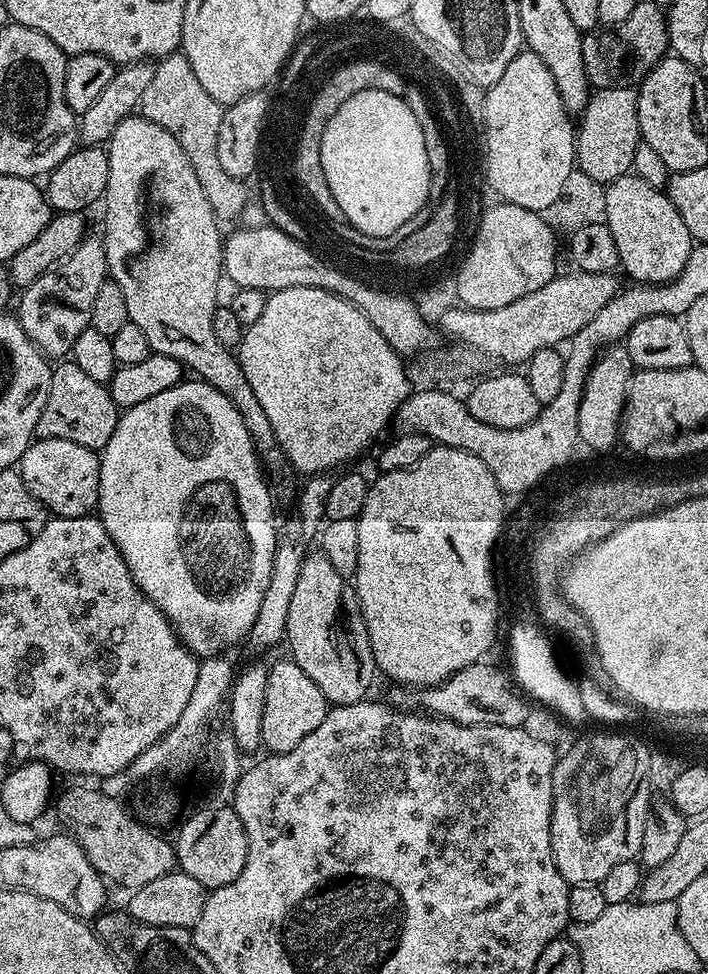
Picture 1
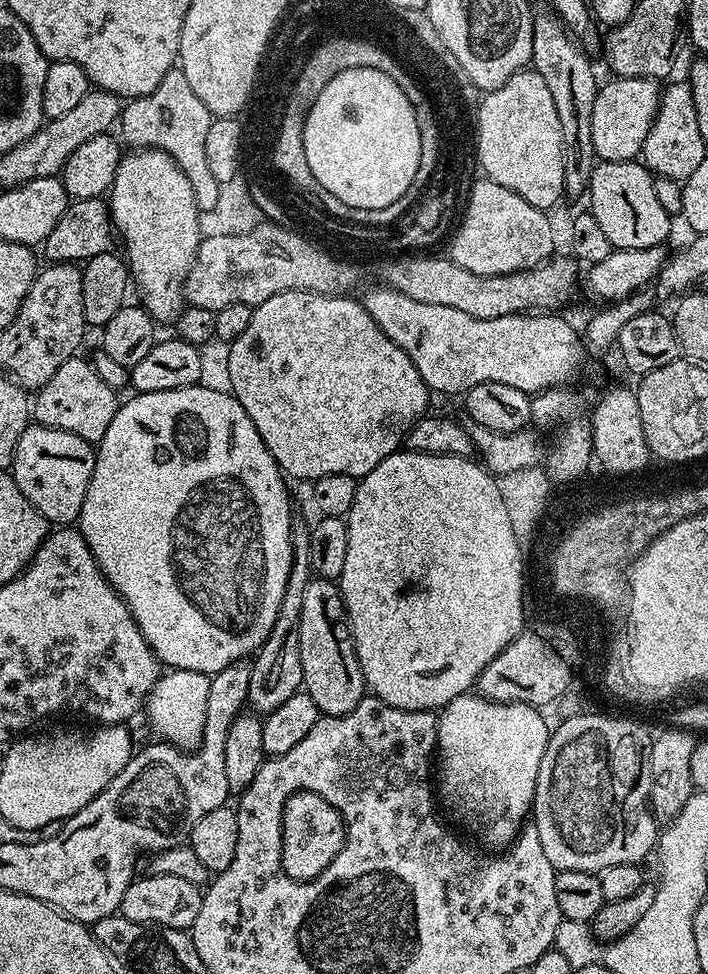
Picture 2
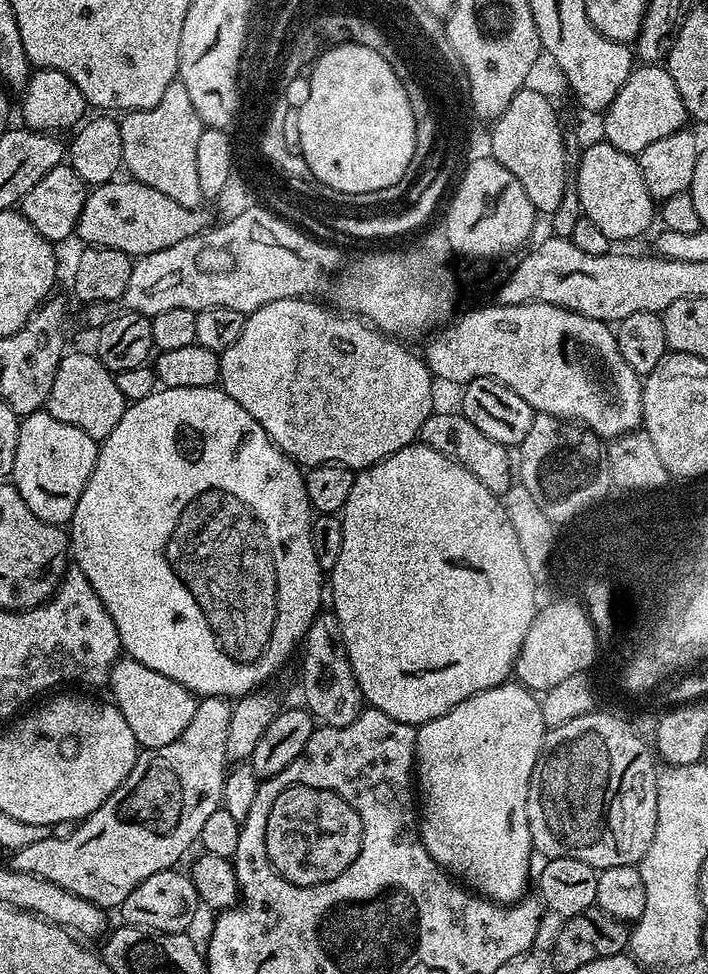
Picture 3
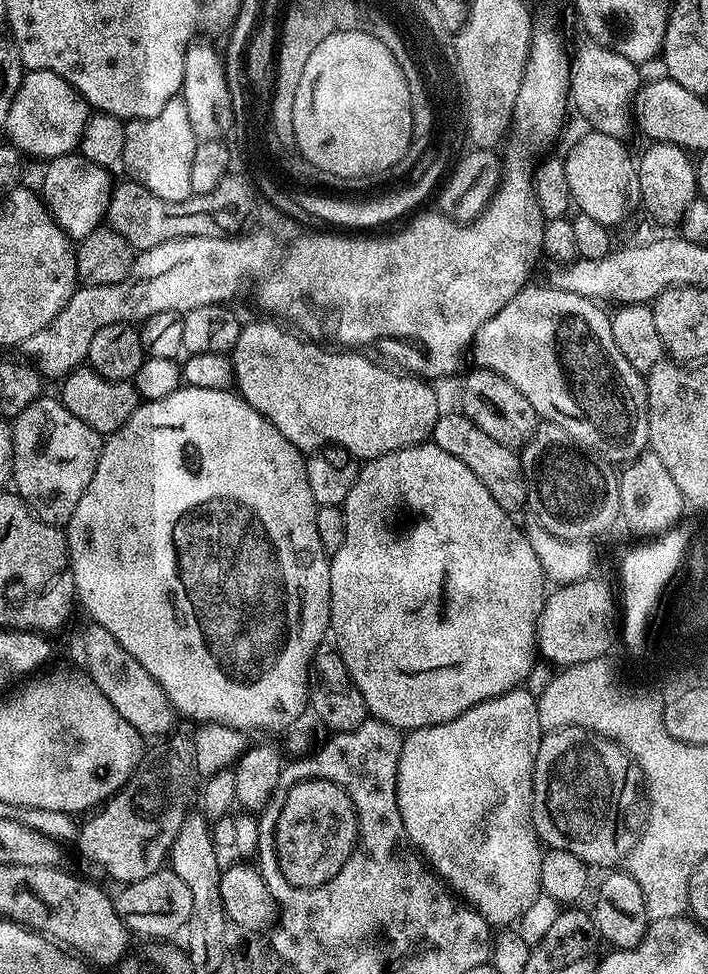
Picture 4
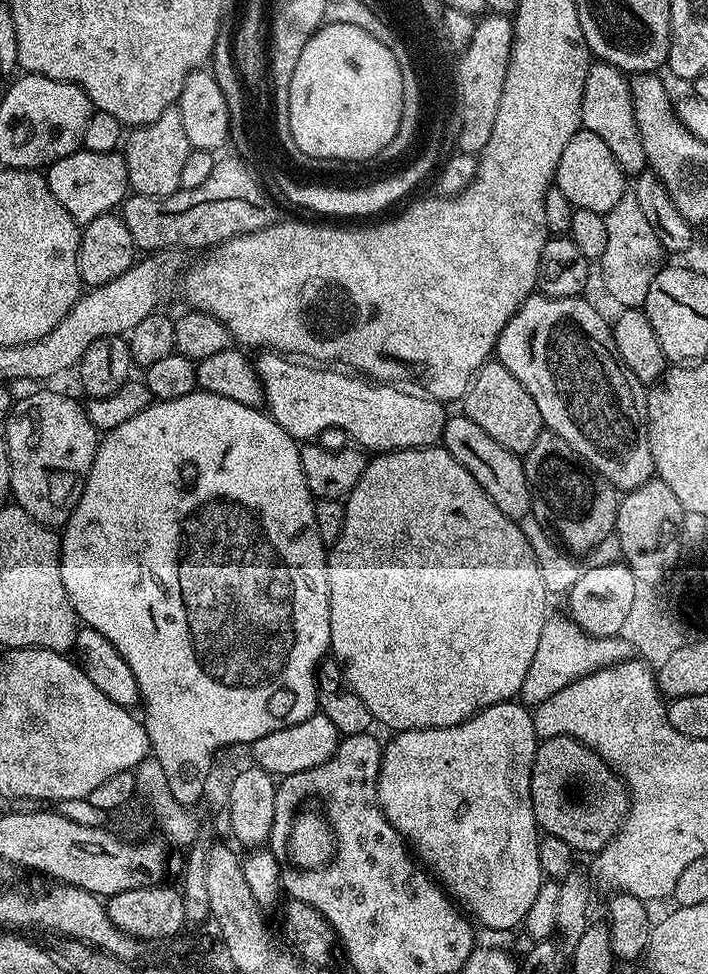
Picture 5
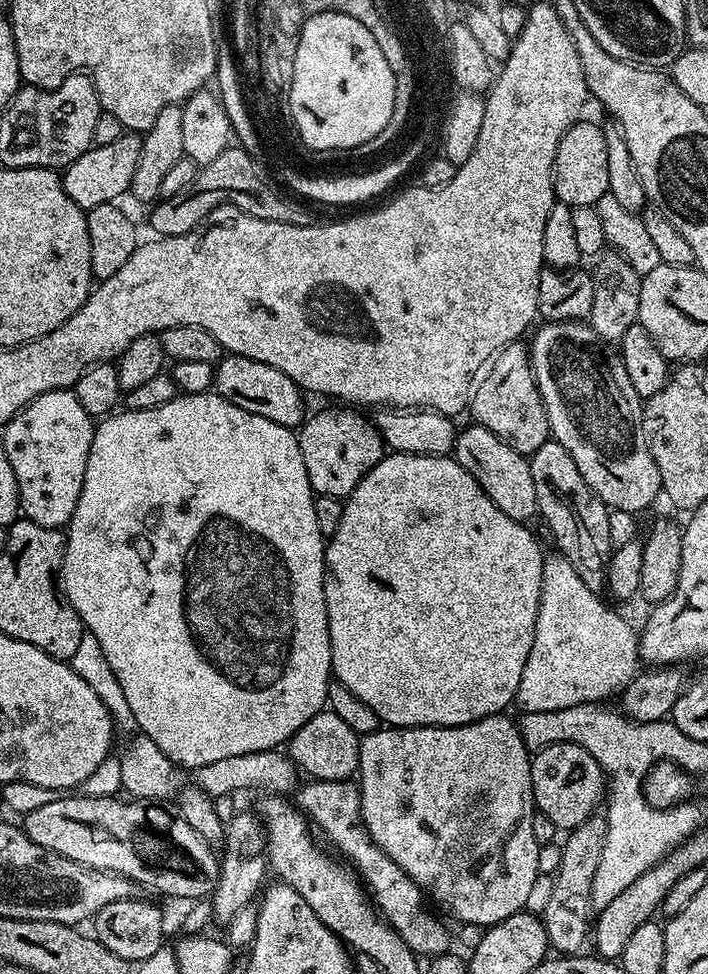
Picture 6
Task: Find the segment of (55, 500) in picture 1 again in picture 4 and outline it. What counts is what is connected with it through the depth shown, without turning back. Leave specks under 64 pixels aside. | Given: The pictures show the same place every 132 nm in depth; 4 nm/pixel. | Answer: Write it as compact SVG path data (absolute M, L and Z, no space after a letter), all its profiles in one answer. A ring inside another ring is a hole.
M41 394L26 406L11 421L12 437L14 438L14 466L12 467L12 484L14 491L30 511L39 520L57 526L67 525L70 514L78 506L82 494L86 494L86 486L90 486L90 478L94 478L94 470L98 466L102 437L100 433L90 430L82 418L74 418L70 410L60 403L59 399L52 400L47 394Z

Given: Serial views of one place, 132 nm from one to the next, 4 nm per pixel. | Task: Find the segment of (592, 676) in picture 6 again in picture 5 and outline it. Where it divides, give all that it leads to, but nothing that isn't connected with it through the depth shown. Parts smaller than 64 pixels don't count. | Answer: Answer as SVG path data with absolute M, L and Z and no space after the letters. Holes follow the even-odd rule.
M553 615L542 626L542 638L538 638L538 651L534 654L534 662L530 662L530 670L526 670L526 682L522 682L519 699L525 705L535 706L546 702L550 694L558 694L570 682L586 678L603 668L620 664L623 660L631 660L634 649L630 642L618 636L592 636L576 624L567 615Z

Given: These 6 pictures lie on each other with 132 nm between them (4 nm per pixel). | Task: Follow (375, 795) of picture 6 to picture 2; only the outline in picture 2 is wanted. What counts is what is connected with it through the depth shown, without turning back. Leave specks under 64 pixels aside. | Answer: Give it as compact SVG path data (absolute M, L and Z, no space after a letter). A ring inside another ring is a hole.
M465 694L454 698L442 709L436 721L436 747L438 749L438 764L440 760L440 784L438 780L438 792L444 795L444 804L448 808L453 808L460 816L465 816L470 823L476 827L476 832L489 844L489 849L504 850L511 845L512 841L520 834L520 829L524 827L532 811L532 799L536 789L536 779L538 778L538 766L542 762L542 754L548 745L550 731L543 718L540 716L540 708L531 704L514 704L499 700L488 700L479 694Z

